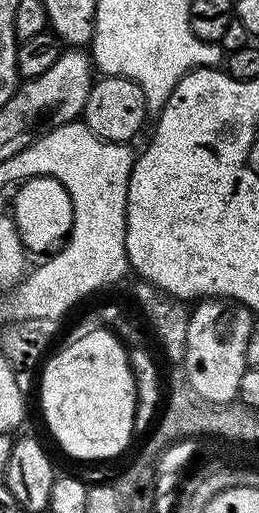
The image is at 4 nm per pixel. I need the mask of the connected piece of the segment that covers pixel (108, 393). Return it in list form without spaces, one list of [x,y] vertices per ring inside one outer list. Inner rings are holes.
[[[88,330],[85,336],[72,337],[70,341],[64,350],[57,351],[48,360],[43,379],[38,379],[39,406],[56,444],[69,457],[83,462],[103,462],[117,457],[135,434],[135,377],[131,362],[127,359],[123,339],[114,330]]]

